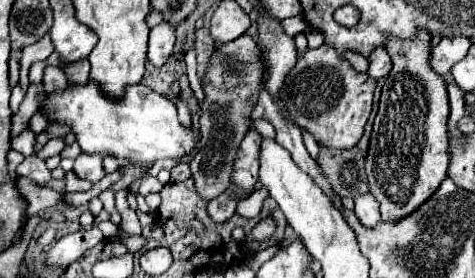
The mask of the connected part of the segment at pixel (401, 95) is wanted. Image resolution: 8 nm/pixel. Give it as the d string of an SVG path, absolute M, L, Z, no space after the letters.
M419 32L415 40L391 38L387 42L393 70L383 84L365 160L369 190L381 204L383 220L395 220L419 208L447 174L449 100L445 80L429 66L429 40L429 32Z

